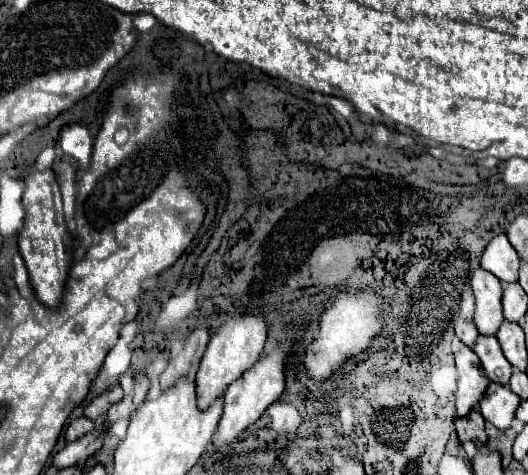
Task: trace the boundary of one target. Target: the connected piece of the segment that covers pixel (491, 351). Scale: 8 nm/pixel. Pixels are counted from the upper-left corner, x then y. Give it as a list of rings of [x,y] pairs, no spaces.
[[[480,335],[472,349],[478,353],[482,361],[482,369],[488,375],[488,379],[500,385],[508,385],[512,375],[512,365],[504,357],[502,347],[498,345],[498,339],[492,335]]]

